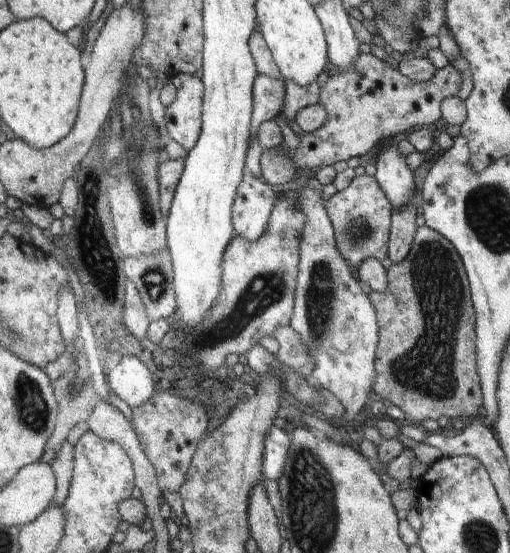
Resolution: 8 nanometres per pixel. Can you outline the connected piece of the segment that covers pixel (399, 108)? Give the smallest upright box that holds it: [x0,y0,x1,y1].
[277,52,461,170]

